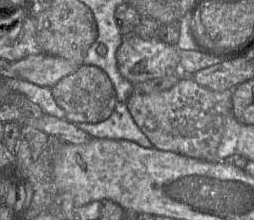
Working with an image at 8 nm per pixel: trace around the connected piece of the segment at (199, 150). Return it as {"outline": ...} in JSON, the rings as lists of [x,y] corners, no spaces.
{"outline":[[[179,69],[179,82],[172,88],[151,93],[132,93],[126,101],[135,123],[147,136],[153,146],[205,161],[217,161],[217,148],[222,139],[226,118],[233,115],[232,90],[213,91],[196,83]]]}

